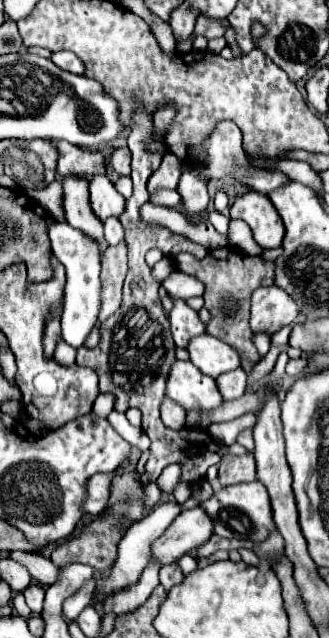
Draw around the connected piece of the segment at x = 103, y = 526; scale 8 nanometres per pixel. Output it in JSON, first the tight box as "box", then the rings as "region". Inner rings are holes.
{"box":[50,468,150,572],"region":[[[118,468],[116,472],[118,472],[118,474],[114,476],[114,482],[112,482],[110,504],[108,504],[108,508],[104,510],[104,518],[92,522],[88,528],[84,528],[84,532],[82,532],[78,538],[60,544],[60,546],[52,552],[50,560],[52,560],[58,568],[68,566],[68,564],[72,564],[72,562],[84,562],[84,564],[94,566],[94,568],[100,570],[100,572],[110,570],[112,564],[114,564],[114,560],[116,560],[116,546],[118,546],[118,542],[120,542],[120,538],[122,538],[122,534],[124,534],[124,526],[130,524],[130,522],[138,522],[138,520],[142,520],[144,516],[150,514],[150,510],[144,510],[144,508],[142,508],[142,502],[140,502],[140,500],[142,500],[144,494],[142,494],[142,484],[136,480],[136,476],[134,476],[132,472],[126,472],[124,468]]]}

